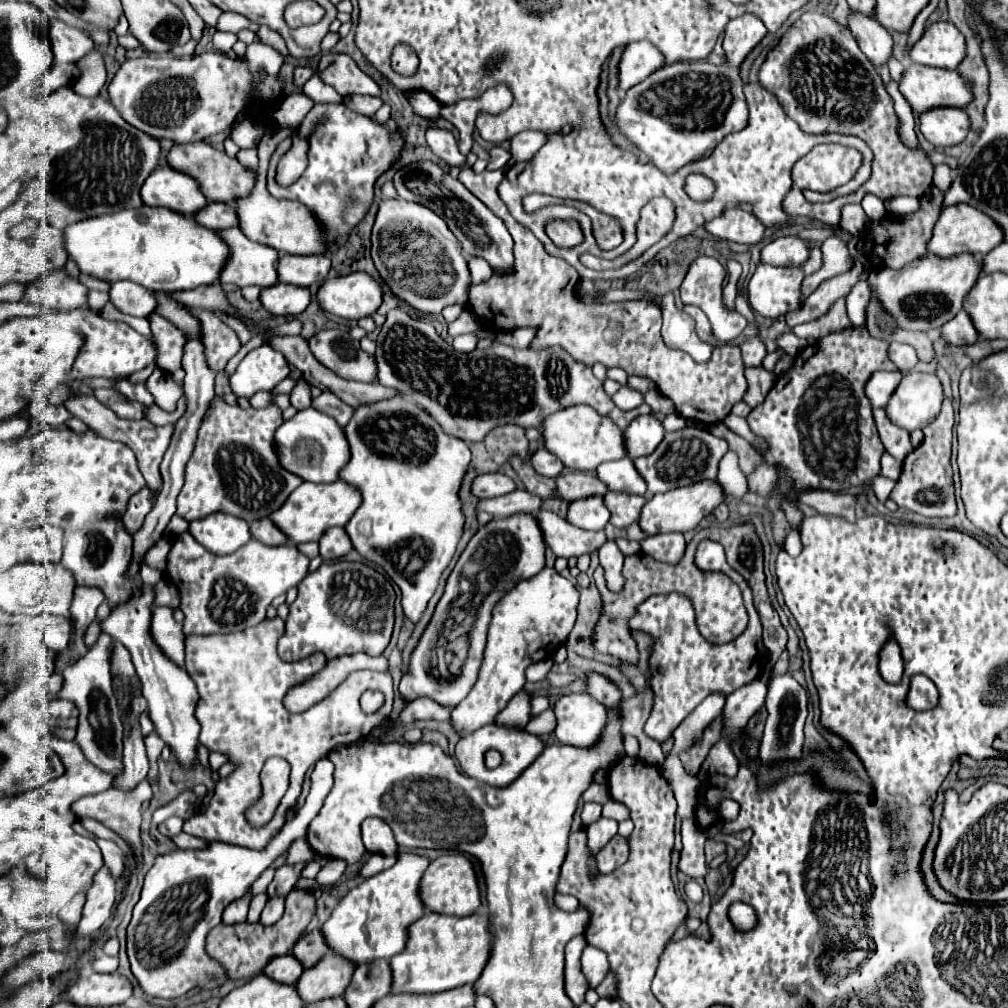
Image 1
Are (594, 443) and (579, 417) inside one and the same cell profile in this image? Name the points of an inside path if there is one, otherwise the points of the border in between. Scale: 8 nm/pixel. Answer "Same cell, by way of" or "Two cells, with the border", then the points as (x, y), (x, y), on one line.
Same cell, by way of (586, 430)

